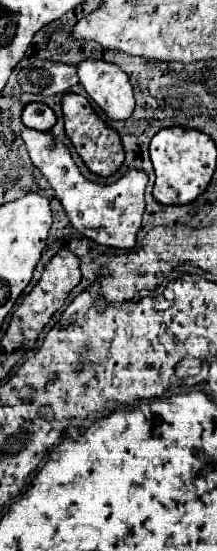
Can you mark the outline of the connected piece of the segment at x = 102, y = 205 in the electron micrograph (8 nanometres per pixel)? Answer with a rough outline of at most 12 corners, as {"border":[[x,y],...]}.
{"border":[[24,128],[32,164],[70,224],[104,246],[134,248],[146,172],[114,184],[82,176],[50,132]]}

